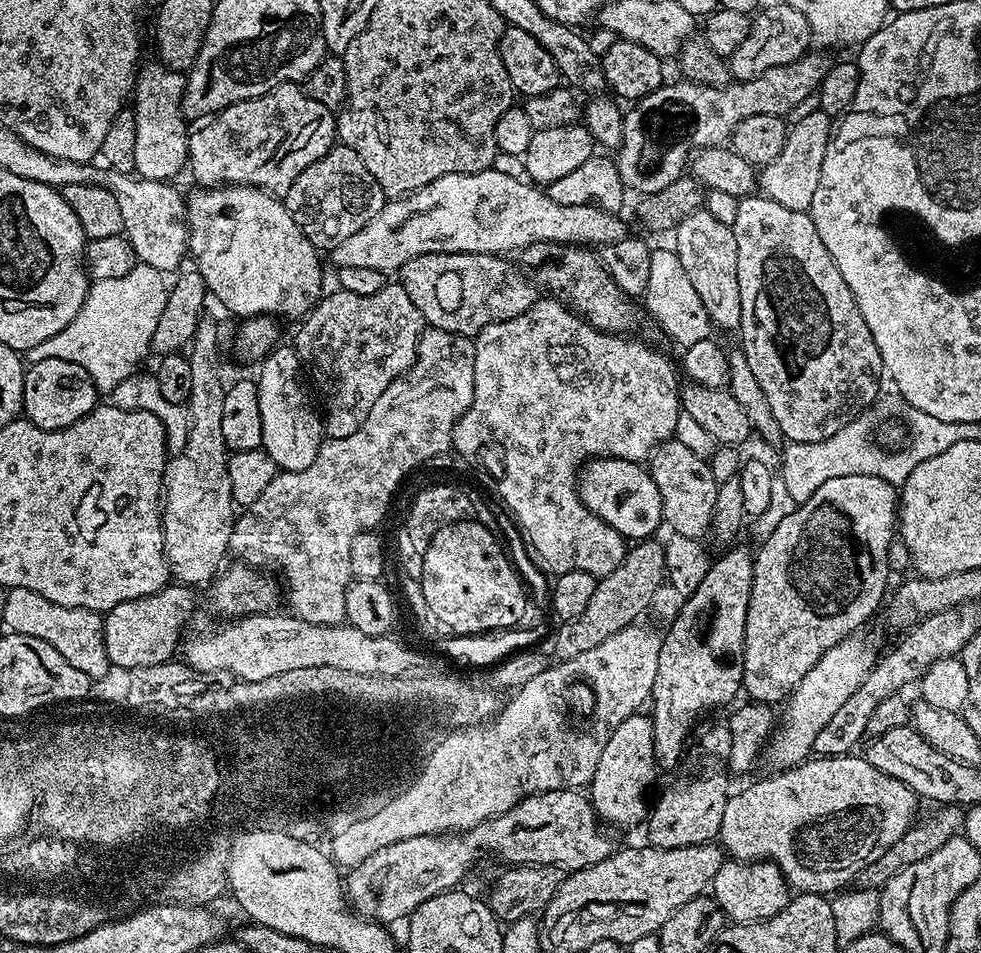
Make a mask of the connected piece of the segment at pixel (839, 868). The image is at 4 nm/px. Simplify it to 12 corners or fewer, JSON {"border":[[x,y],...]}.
{"border":[[860,754],[729,795],[718,840],[836,894],[906,834],[916,793]]}

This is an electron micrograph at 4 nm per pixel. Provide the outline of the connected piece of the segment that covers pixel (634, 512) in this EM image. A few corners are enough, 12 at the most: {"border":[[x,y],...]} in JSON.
{"border":[[592,458],[580,501],[625,541],[655,537],[662,494],[634,460]]}

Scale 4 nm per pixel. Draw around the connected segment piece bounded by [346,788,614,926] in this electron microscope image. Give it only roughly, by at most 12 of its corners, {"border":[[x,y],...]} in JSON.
{"border":[[575,788],[465,832],[408,838],[347,873],[356,915],[392,926],[483,856],[565,873],[614,851]]}

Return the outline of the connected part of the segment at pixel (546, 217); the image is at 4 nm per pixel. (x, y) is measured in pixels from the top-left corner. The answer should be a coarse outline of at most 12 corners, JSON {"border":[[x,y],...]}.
{"border":[[446,174],[338,242],[337,269],[621,240],[617,213]]}

